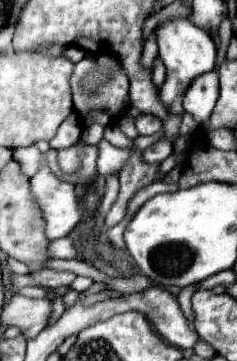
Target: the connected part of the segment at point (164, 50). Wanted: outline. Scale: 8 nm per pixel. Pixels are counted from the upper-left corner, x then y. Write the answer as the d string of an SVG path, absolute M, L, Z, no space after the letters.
M174 18L174 20L166 20L160 22L154 28L156 34L156 44L160 50L160 58L166 66L166 82L160 88L160 98L162 104L166 106L166 110L170 110L170 114L182 114L182 98L186 88L190 86L190 82L204 74L214 70L216 64L216 44L210 38L208 32L204 32L202 28L194 26L194 22L190 22L190 18Z

